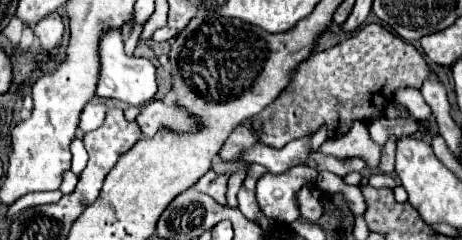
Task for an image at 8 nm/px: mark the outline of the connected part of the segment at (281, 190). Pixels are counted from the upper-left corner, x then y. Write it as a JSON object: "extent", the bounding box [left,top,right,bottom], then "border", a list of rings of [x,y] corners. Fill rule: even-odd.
{"extent":[255,164,316,222],"border":[[[306,164],[294,166],[284,174],[264,174],[257,181],[255,196],[264,216],[280,222],[294,222],[300,218],[298,190],[316,178],[316,170]]]}

